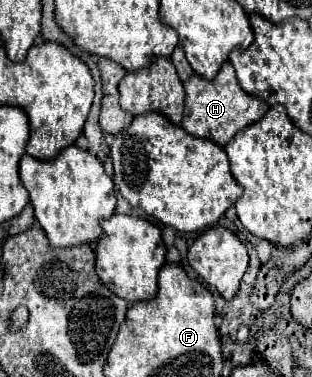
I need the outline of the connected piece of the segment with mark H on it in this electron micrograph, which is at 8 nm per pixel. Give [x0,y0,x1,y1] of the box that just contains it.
[182,61,268,147]

